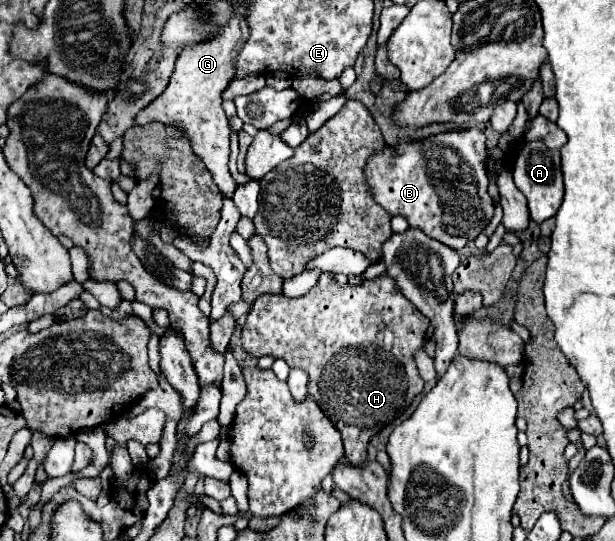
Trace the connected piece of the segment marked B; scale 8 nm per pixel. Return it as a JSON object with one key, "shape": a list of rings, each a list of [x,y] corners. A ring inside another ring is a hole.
{"shape":[[[470,128],[460,132],[444,132],[438,136],[430,136],[422,142],[414,144],[398,144],[386,152],[378,152],[366,164],[366,184],[374,194],[374,200],[392,216],[404,216],[412,226],[422,228],[430,238],[454,248],[462,250],[468,242],[472,242],[478,234],[484,232],[488,222],[494,216],[494,204],[488,196],[488,176],[486,176],[486,138],[482,130]]]}

